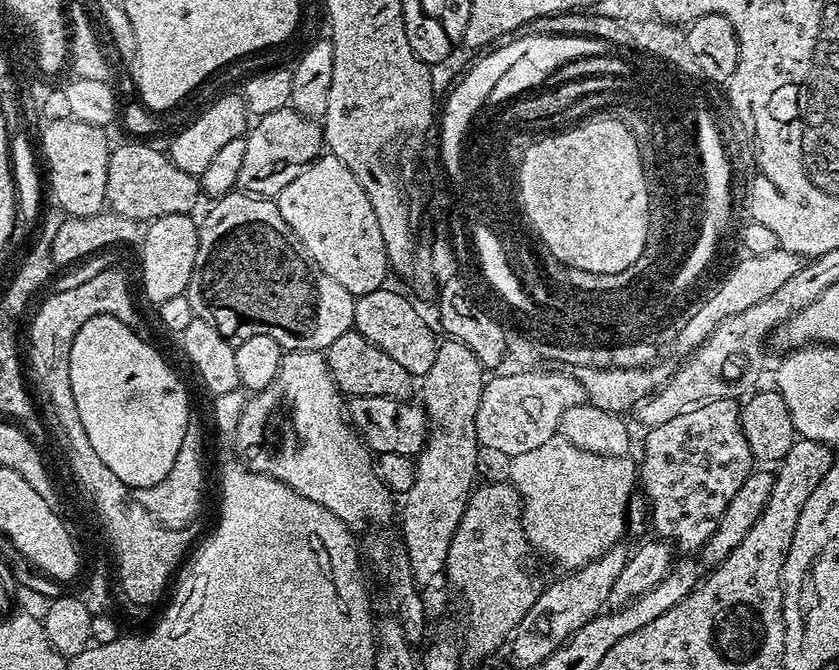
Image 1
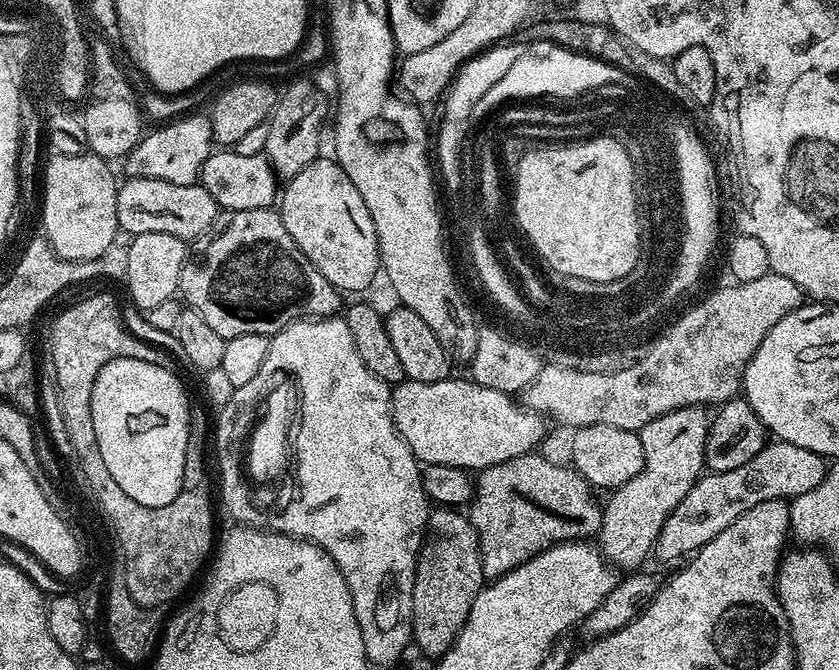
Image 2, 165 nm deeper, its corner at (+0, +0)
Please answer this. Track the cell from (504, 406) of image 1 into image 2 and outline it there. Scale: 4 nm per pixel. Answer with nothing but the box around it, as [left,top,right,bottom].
[522,270,802,432]

